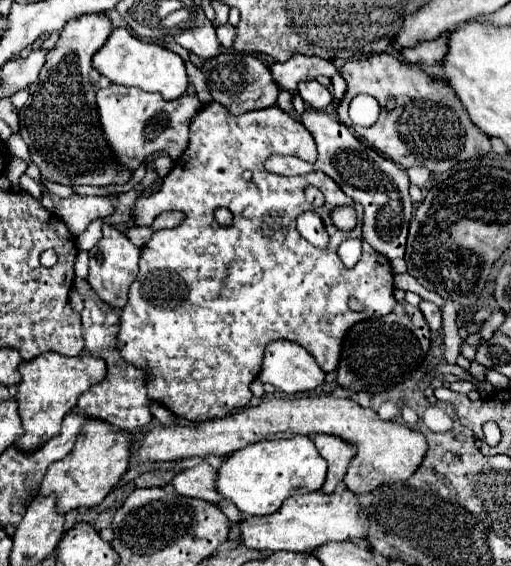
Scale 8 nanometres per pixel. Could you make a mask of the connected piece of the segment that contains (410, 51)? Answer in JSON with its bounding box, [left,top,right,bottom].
[401,32,449,66]

